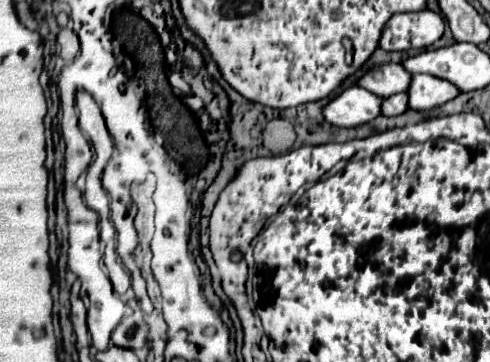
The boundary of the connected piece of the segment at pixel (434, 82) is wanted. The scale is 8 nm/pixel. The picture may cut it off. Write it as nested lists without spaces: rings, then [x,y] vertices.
[[[416,74],[412,76],[412,86],[408,88],[408,106],[412,110],[432,110],[454,100],[458,94],[460,90],[442,78]]]

